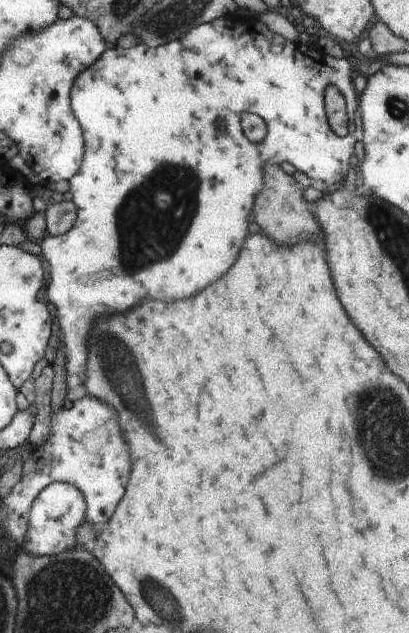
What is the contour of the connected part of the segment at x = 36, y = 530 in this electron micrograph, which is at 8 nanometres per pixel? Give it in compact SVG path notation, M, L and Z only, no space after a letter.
M53 482L44 487L33 500L28 515L28 530L22 549L34 556L55 555L77 546L76 533L86 521L86 501L73 484Z

